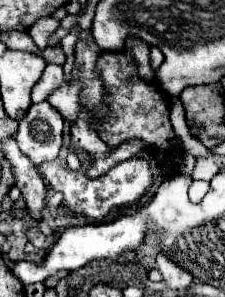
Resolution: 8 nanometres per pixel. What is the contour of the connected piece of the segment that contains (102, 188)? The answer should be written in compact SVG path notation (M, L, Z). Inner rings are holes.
M141 158L125 160L125 162L117 164L117 166L113 166L105 176L95 178L95 180L89 180L83 172L73 172L73 170L61 168L57 160L41 164L39 172L53 190L57 190L57 192L61 192L65 196L63 198L65 208L69 208L75 214L87 216L87 218L91 218L95 222L103 222L105 216L113 208L127 208L127 206L137 204L141 200L141 196L151 188L151 168Z

